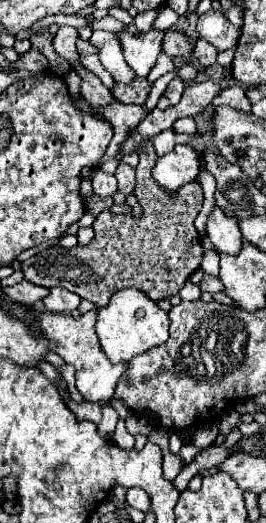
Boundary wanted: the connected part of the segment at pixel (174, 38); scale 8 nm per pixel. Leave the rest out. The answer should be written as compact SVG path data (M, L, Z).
M166 31L166 35L164 35L164 53L166 55L170 55L170 57L182 55L186 61L190 61L190 51L192 51L190 39L184 33Z

